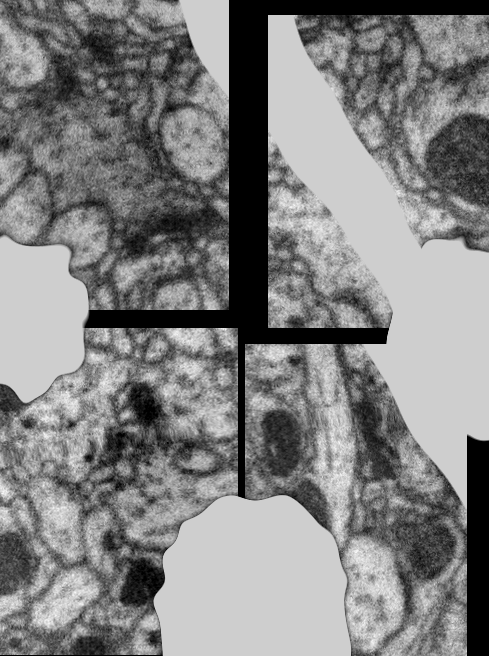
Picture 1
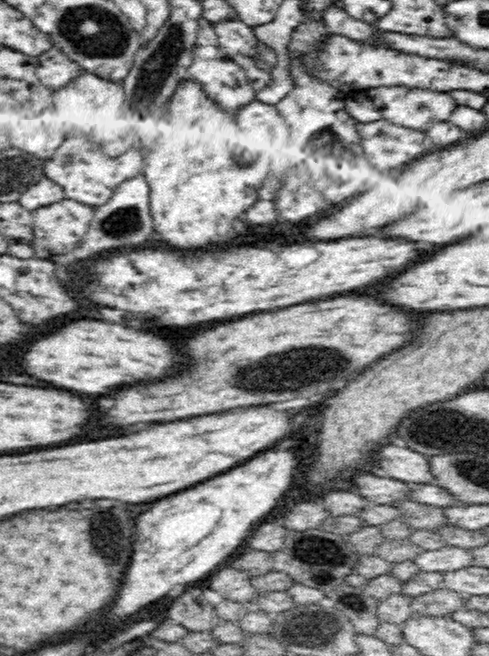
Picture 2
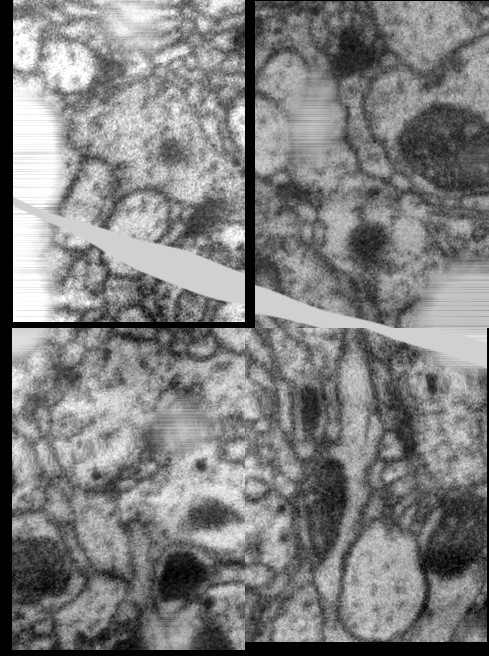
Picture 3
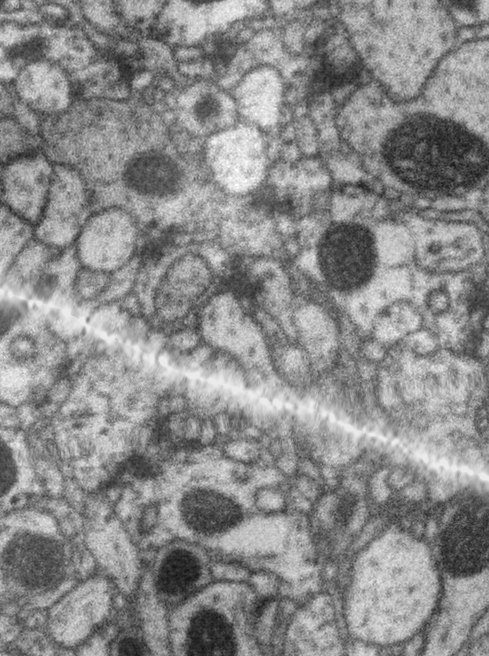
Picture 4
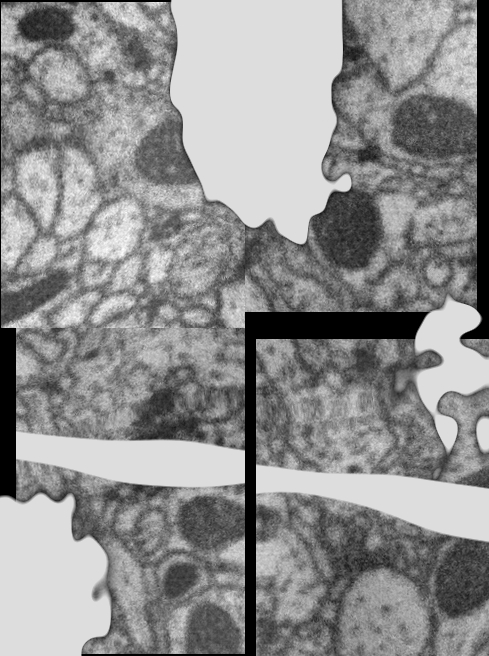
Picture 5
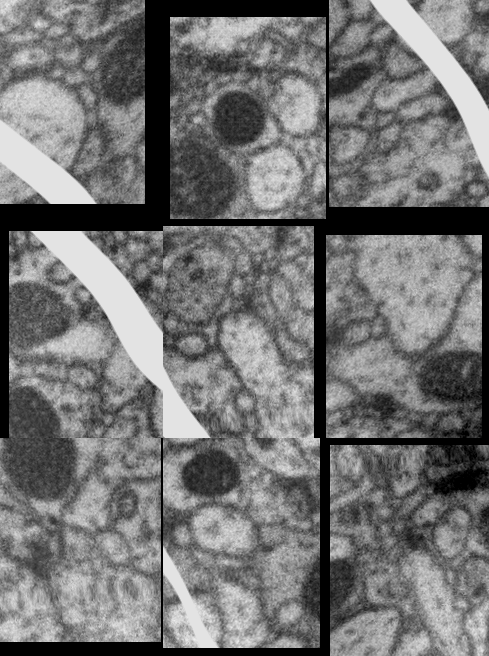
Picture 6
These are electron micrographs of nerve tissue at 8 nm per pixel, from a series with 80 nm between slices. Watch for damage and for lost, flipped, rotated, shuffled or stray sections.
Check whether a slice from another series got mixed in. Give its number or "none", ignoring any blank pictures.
2

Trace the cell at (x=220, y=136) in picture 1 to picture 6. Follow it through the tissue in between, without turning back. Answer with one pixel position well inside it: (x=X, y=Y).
(x=275, y=178)

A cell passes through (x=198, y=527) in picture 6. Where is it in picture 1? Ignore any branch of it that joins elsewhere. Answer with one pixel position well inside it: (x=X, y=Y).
(x=22, y=56)

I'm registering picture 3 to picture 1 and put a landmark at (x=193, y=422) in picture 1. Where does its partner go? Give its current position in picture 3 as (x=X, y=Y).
(x=242, y=410)

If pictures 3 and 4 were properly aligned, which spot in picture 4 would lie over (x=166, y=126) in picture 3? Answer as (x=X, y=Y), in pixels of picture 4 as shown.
(x=138, y=147)

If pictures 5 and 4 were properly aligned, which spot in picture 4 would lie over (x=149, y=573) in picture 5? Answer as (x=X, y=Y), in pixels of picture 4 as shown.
(x=145, y=563)

